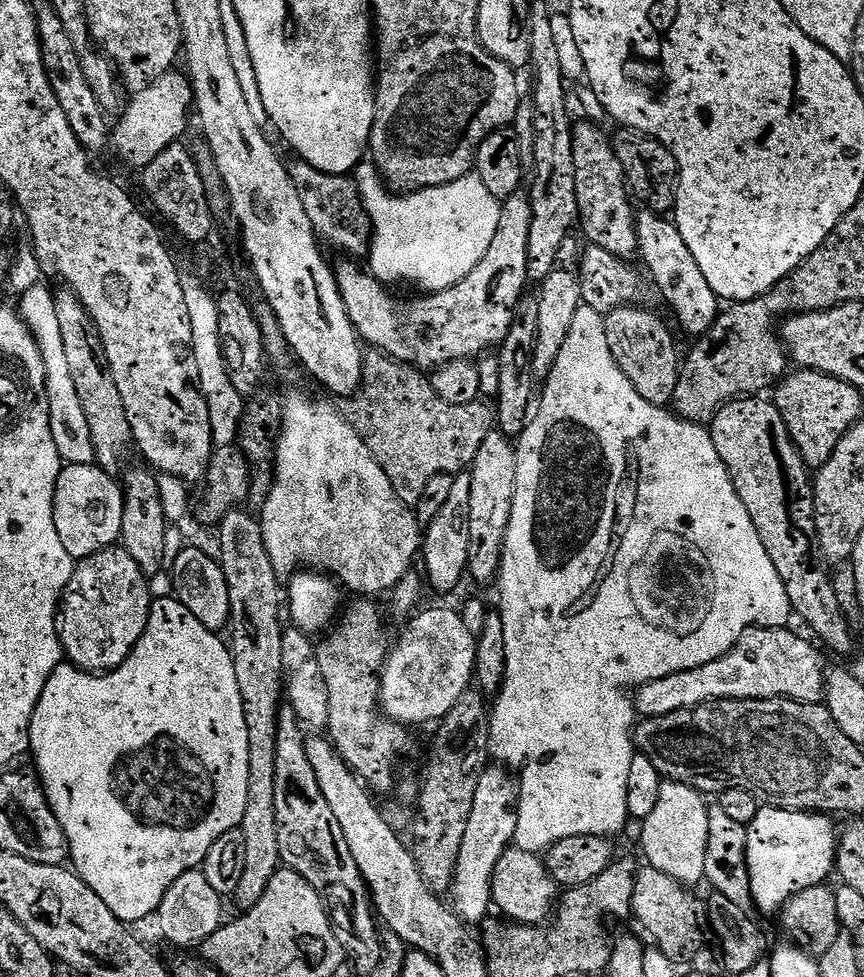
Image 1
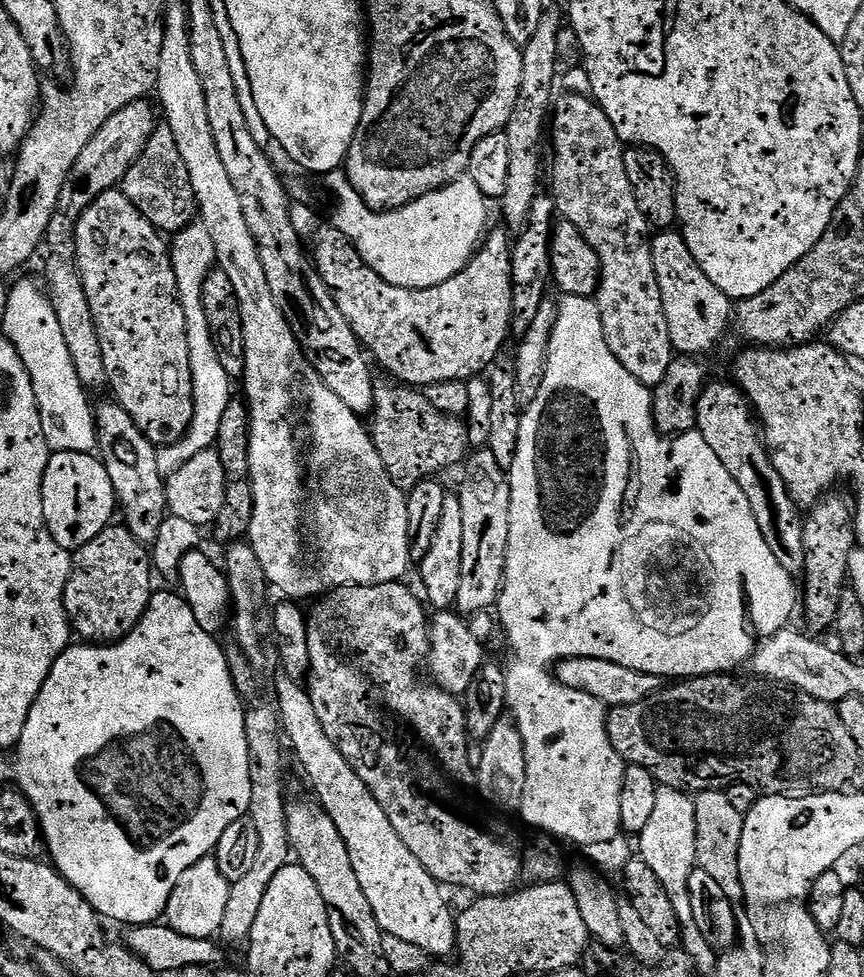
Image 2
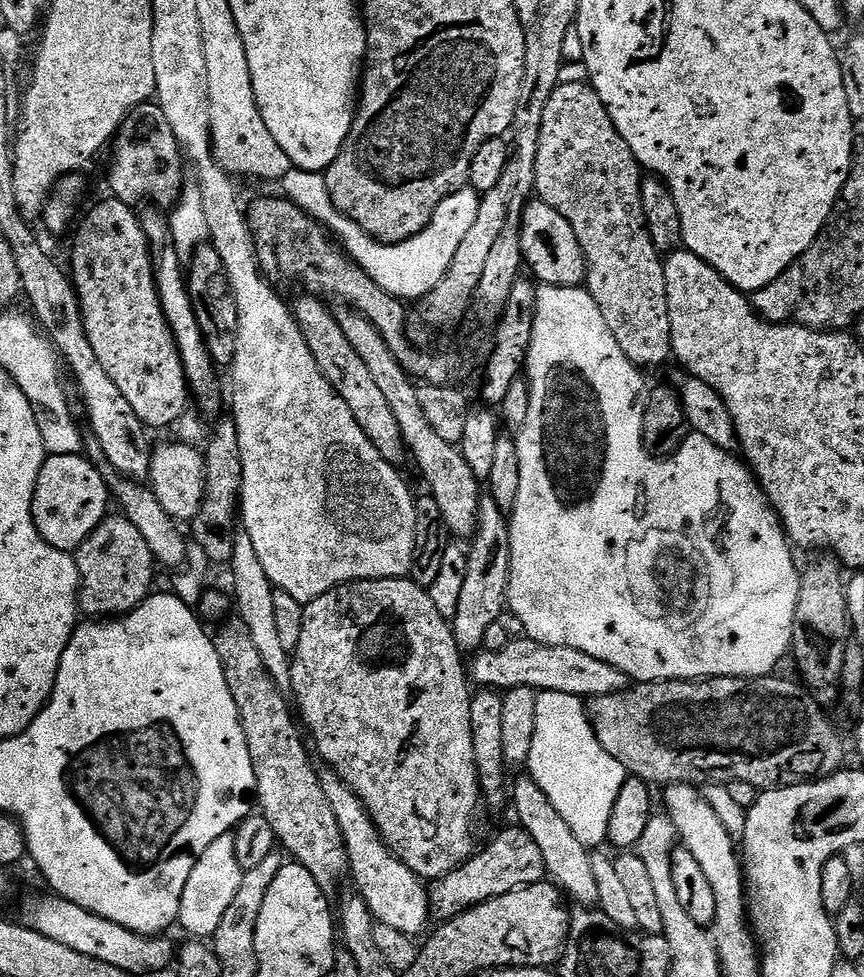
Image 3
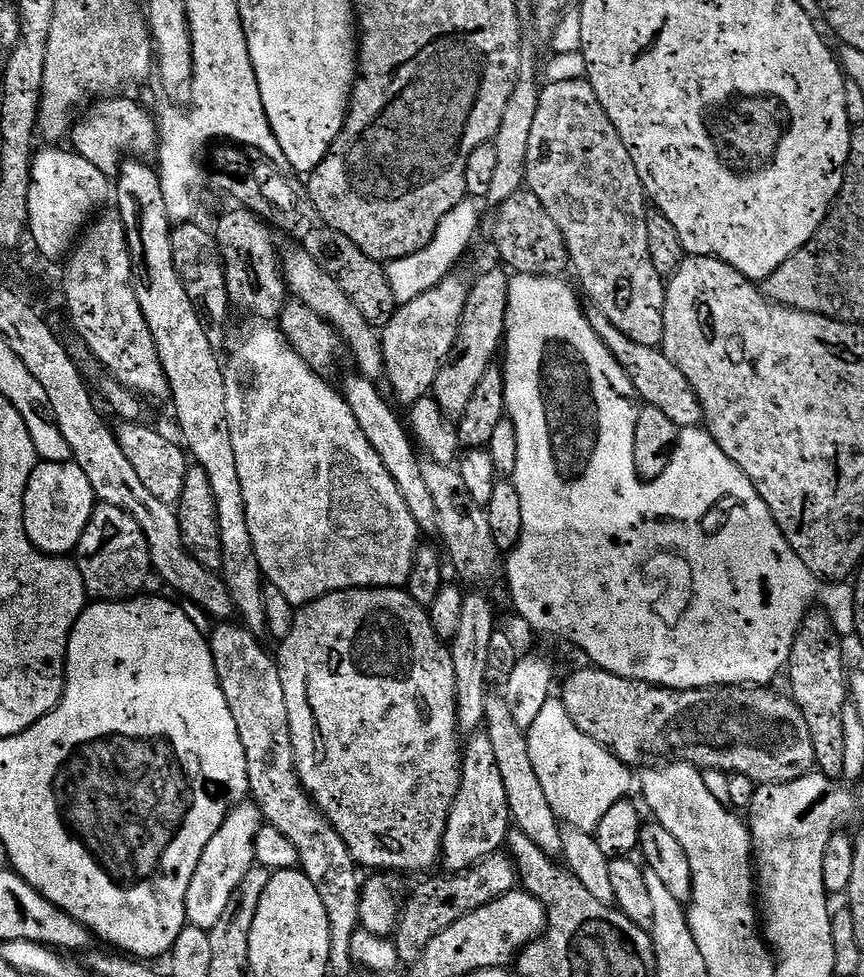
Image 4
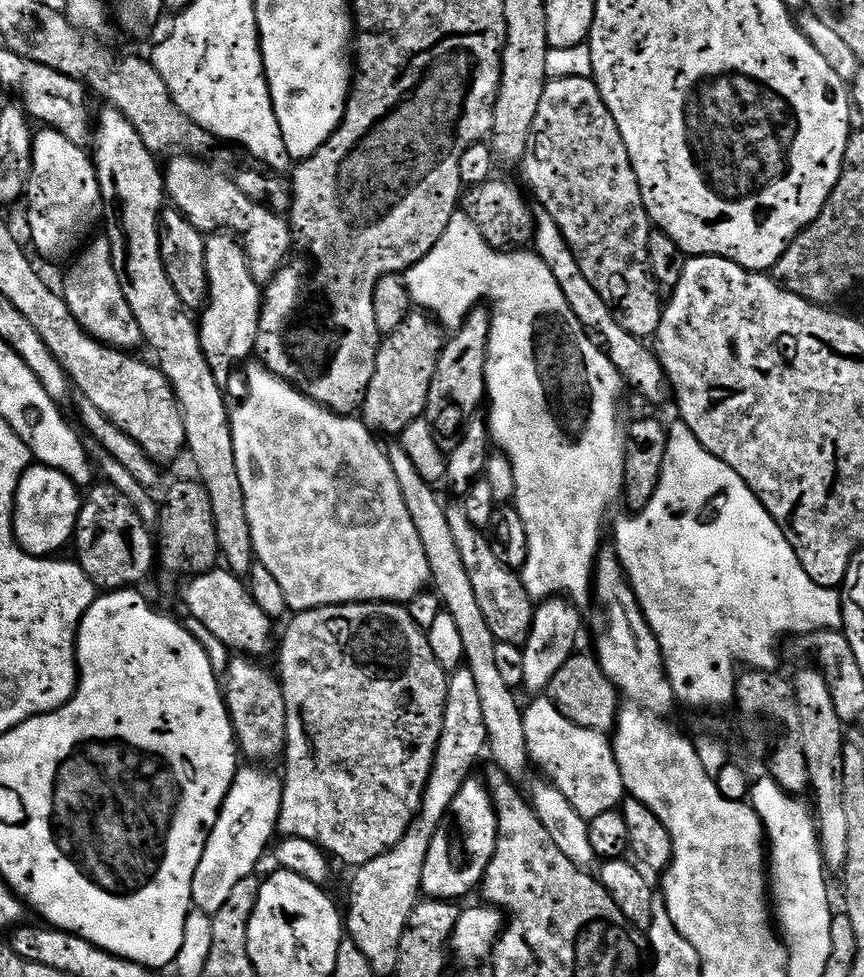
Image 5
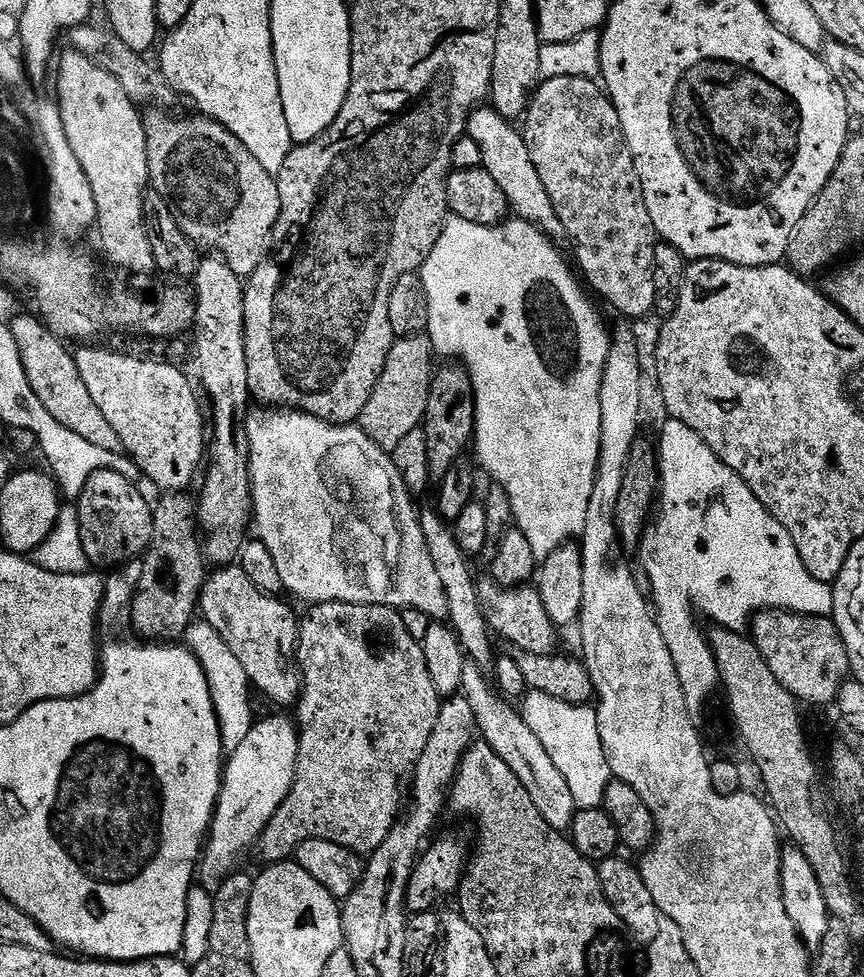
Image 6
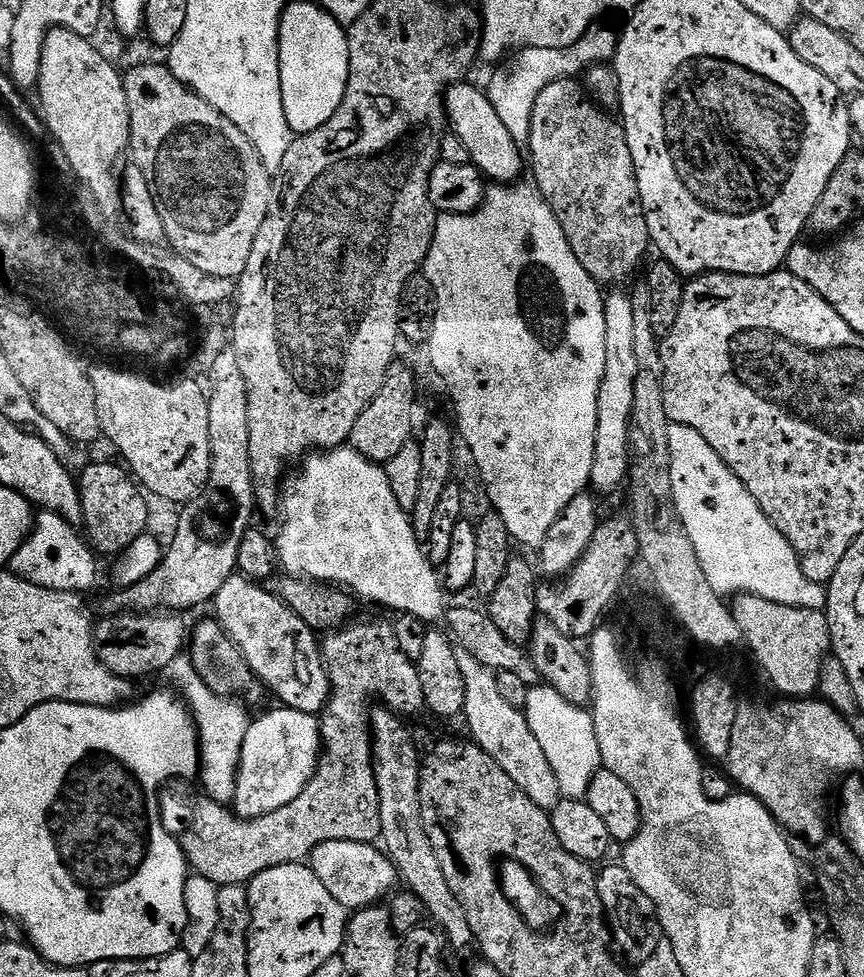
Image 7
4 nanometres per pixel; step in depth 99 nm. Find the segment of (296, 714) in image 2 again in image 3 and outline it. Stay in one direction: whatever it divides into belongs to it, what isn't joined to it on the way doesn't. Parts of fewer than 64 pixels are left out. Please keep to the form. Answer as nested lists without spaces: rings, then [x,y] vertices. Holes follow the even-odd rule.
[[[237,531],[230,571],[232,571],[232,590],[230,589],[230,592],[234,597],[235,615],[242,622],[246,622],[258,654],[266,665],[266,670],[270,670],[270,678],[274,678],[274,682],[280,687],[281,692],[291,693],[292,656],[283,648],[281,640],[278,639],[276,615],[274,614],[276,589],[272,587],[270,578],[266,578],[266,569],[262,567],[262,562],[254,550],[254,542],[250,542],[250,534],[246,531]],[[331,770],[321,771],[320,781],[322,790],[326,790],[330,806],[334,806],[334,818],[338,818],[338,826],[342,830],[342,838],[348,851],[351,883],[356,883],[355,891],[372,911],[373,920],[394,930],[402,930],[402,934],[407,936],[423,937],[429,931],[428,920],[430,921],[425,881],[416,876],[410,866],[403,864],[388,849],[366,806],[352,793],[350,786],[346,786],[346,782],[338,773]]]

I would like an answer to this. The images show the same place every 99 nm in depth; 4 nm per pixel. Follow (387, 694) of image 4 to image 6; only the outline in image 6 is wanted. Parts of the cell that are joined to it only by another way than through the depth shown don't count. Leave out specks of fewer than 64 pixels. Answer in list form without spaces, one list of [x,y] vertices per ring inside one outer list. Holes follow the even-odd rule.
[[[317,604],[309,612],[312,613],[310,613],[305,620],[303,617],[303,619],[299,621],[298,639],[296,642],[296,658],[300,665],[300,675],[302,677],[300,698],[294,708],[294,711],[296,711],[296,716],[294,715],[294,723],[297,732],[300,734],[300,737],[298,738],[298,758],[296,759],[296,777],[292,783],[291,790],[288,791],[287,798],[282,802],[282,806],[278,806],[276,813],[268,819],[268,825],[264,827],[264,832],[259,838],[258,849],[260,848],[260,856],[262,859],[264,859],[263,863],[265,865],[278,864],[287,861],[289,857],[295,853],[296,847],[307,840],[325,840],[326,842],[334,842],[338,846],[348,848],[357,854],[371,854],[375,848],[382,846],[382,842],[390,834],[390,830],[398,823],[398,817],[402,812],[402,804],[400,808],[400,788],[398,785],[396,785],[396,771],[398,771],[399,768],[406,767],[407,764],[408,767],[415,766],[415,764],[418,762],[418,758],[422,754],[422,750],[426,750],[426,742],[430,738],[430,733],[434,731],[434,726],[438,723],[438,710],[440,709],[440,705],[442,703],[442,698],[438,694],[438,690],[434,690],[434,682],[430,679],[430,669],[426,667],[424,645],[421,643],[421,641],[415,640],[410,636],[409,631],[406,630],[401,613],[397,611],[397,609],[387,608],[386,606],[378,606],[377,604]]]

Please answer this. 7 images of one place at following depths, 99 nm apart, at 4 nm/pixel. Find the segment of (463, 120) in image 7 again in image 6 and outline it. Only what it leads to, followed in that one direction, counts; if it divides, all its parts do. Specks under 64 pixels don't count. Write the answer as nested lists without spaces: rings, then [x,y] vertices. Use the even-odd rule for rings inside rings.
[[[481,106],[469,118],[466,135],[478,142],[482,150],[482,166],[490,178],[498,182],[498,190],[502,190],[509,209],[519,219],[539,228],[545,236],[563,237],[564,227],[562,222],[558,222],[558,214],[554,214],[554,202],[550,202],[550,194],[546,194],[546,186],[542,186],[542,178],[538,178],[534,162],[530,162],[530,150],[524,141],[523,131],[504,116],[498,115],[495,108]]]

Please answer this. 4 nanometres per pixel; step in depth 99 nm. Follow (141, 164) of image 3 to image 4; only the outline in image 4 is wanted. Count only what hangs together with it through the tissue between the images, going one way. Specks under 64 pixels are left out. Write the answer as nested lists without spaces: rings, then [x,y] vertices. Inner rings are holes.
[[[116,94],[111,98],[100,98],[83,115],[72,125],[71,147],[79,156],[86,158],[86,162],[98,166],[102,174],[110,178],[115,177],[127,156],[152,158],[157,155],[160,140],[156,117],[149,109],[147,112],[138,101],[127,100],[124,94]]]

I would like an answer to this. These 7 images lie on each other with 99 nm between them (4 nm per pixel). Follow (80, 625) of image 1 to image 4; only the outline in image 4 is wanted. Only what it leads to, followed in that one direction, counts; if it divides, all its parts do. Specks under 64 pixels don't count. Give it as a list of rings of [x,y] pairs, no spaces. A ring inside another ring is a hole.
[[[103,502],[97,503],[86,530],[82,530],[74,563],[84,580],[85,593],[100,602],[135,597],[152,572],[152,559],[142,526],[138,526],[126,510]]]

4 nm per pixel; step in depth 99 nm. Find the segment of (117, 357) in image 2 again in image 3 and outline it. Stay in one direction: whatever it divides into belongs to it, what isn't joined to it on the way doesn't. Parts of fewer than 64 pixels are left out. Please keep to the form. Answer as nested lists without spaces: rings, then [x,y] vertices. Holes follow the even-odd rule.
[[[115,198],[107,199],[102,201],[84,221],[83,219],[79,221],[80,229],[79,224],[75,229],[76,245],[72,248],[70,279],[76,285],[76,297],[80,300],[80,312],[84,315],[90,346],[94,346],[98,362],[102,362],[106,374],[110,374],[114,386],[122,390],[126,402],[130,402],[134,414],[138,414],[145,428],[171,429],[189,407],[190,385],[184,376],[184,367],[172,331],[160,305],[160,295],[156,289],[152,267],[152,253],[140,225],[140,217],[134,211],[133,205],[123,204]]]

